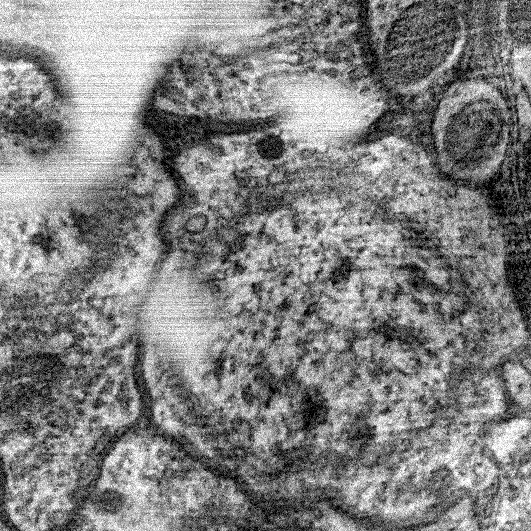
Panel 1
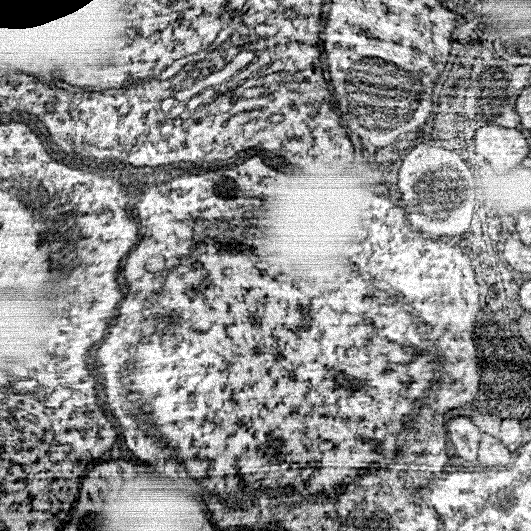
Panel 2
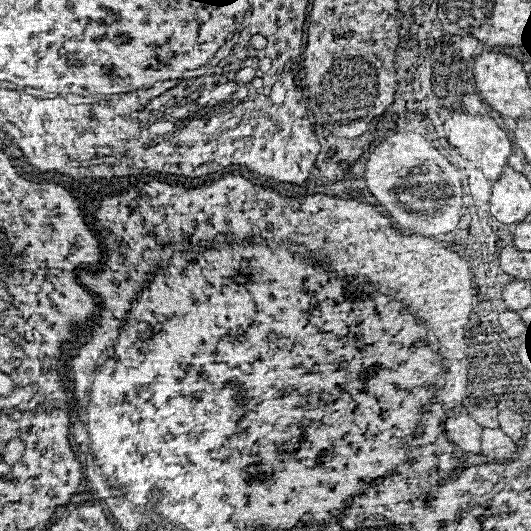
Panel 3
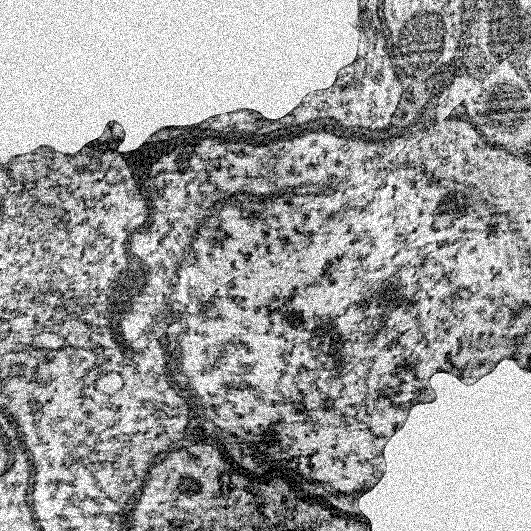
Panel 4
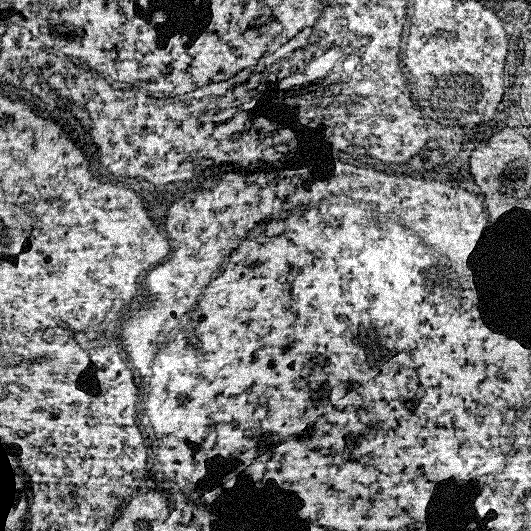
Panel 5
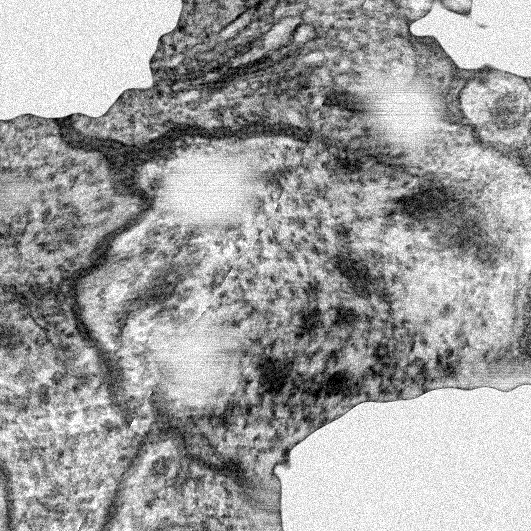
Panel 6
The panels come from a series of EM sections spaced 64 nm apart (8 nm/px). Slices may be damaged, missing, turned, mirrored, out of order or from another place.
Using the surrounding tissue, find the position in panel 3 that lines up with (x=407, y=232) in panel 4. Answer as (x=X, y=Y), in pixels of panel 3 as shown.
(x=310, y=310)

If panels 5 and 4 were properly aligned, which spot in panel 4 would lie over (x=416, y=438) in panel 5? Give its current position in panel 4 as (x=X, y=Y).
(x=414, y=395)

